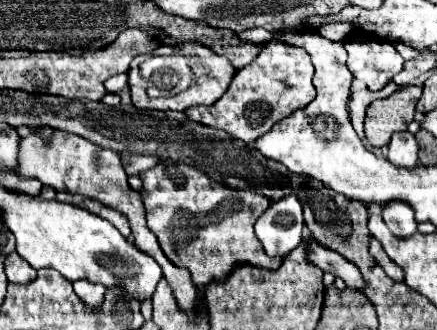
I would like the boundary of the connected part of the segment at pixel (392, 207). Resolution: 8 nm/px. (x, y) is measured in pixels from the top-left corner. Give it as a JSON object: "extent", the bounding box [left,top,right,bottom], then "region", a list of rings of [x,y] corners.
{"extent":[382,203,416,237],"region":[[[388,203],[388,207],[382,207],[382,217],[396,237],[410,237],[416,233],[414,211],[406,203]]]}

